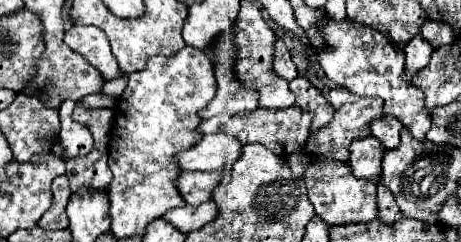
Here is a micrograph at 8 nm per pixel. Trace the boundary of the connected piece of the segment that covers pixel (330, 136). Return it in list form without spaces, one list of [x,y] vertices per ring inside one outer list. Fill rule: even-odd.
[[[335,88],[327,94],[327,100],[333,104],[335,108],[335,116],[333,120],[317,130],[305,144],[305,152],[309,156],[329,156],[333,160],[347,160],[347,154],[349,154],[349,144],[355,140],[355,138],[361,138],[361,136],[369,136],[369,124],[373,120],[377,120],[377,116],[383,114],[383,100],[381,98],[373,98],[373,96],[355,96],[353,92],[349,92],[347,88]]]

